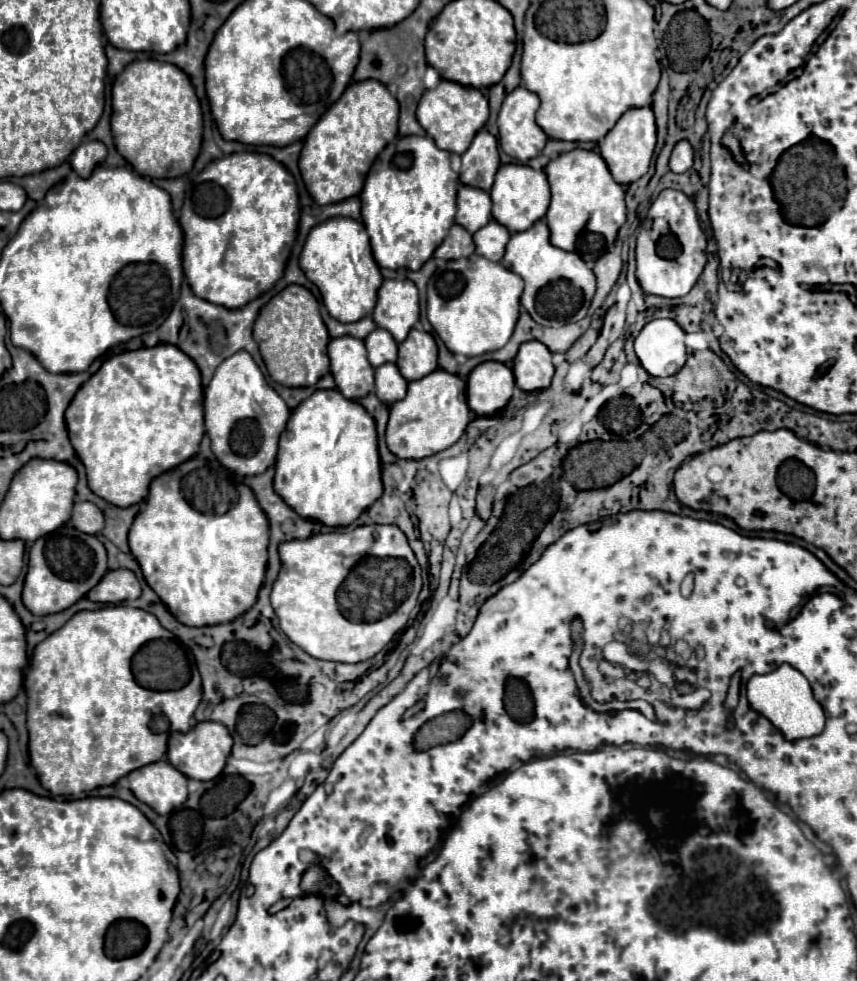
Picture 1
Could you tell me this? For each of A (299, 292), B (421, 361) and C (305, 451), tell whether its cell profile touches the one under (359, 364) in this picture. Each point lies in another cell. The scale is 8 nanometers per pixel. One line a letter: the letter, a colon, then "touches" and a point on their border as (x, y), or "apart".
A: touches (328, 356)
B: apart
C: touches (346, 397)

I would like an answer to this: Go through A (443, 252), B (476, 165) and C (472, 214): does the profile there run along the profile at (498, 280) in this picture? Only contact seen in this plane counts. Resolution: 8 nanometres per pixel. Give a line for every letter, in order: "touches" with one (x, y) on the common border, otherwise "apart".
A: touches (456, 259)
B: apart
C: apart

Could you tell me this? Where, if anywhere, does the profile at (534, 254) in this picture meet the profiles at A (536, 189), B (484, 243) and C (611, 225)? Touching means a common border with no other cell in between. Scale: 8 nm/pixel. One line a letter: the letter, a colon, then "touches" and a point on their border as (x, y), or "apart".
A: touches (529, 227)
B: touches (505, 248)
C: touches (562, 248)

